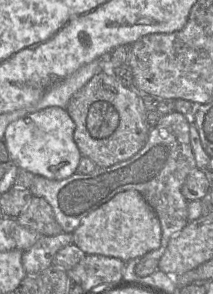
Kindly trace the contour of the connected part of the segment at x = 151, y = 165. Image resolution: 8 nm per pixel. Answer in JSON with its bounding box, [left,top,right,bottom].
[29,111,196,277]

